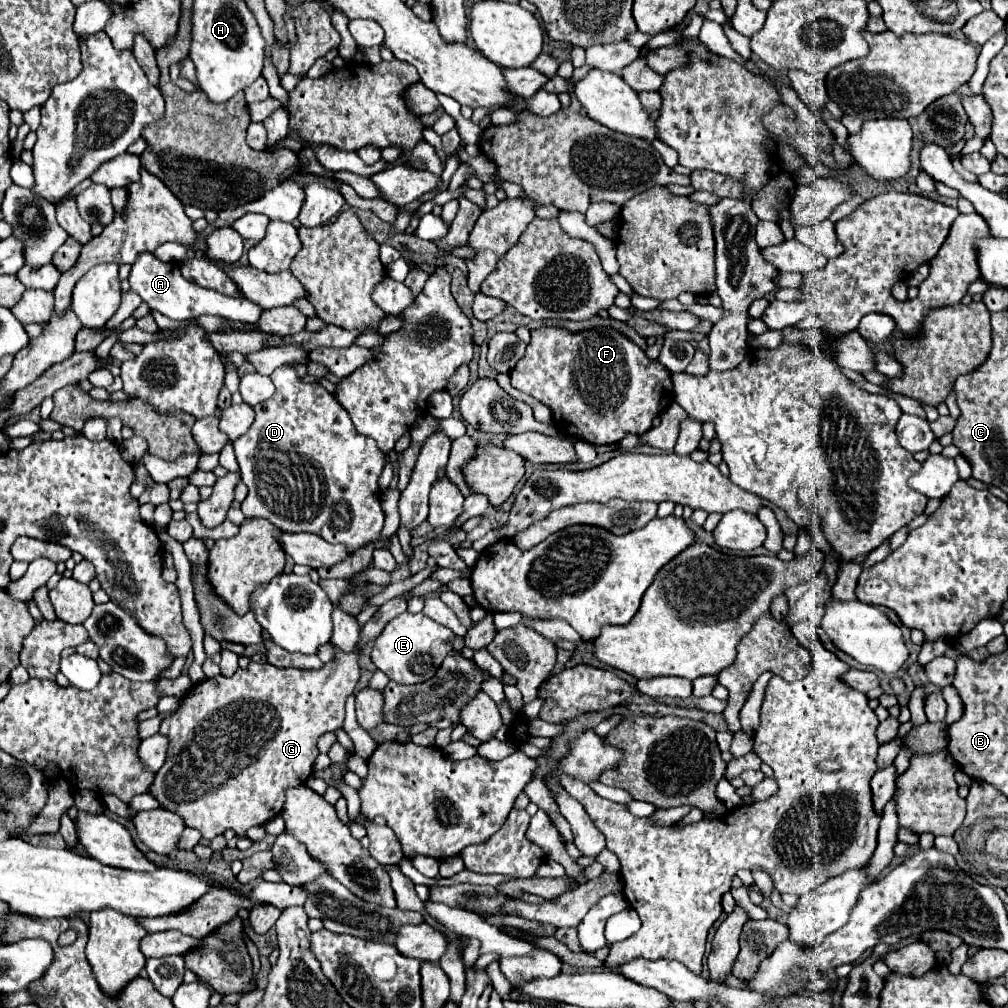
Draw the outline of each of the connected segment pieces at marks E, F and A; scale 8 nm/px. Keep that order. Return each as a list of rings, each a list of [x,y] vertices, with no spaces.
[[[403,612],[395,616],[391,622],[387,622],[383,632],[377,636],[373,644],[371,660],[381,672],[389,676],[389,680],[399,684],[419,684],[435,676],[445,656],[453,650],[453,640],[455,634],[449,628],[433,622],[425,614]]]
[[[563,328],[533,330],[525,356],[511,370],[511,384],[551,408],[561,436],[589,444],[615,444],[627,434],[643,434],[653,418],[673,402],[667,368],[649,360],[629,338],[609,328],[579,334]]]
[[[153,254],[139,256],[139,260],[131,268],[129,284],[143,298],[143,302],[149,304],[151,310],[161,312],[163,316],[167,316],[171,320],[193,320],[197,316],[211,314],[211,316],[221,316],[221,318],[229,318],[229,320],[255,324],[263,314],[263,308],[259,304],[247,300],[245,296],[225,296],[221,292],[191,284],[189,280],[185,280],[181,276],[177,264],[171,264],[171,262],[165,264],[165,262],[157,260]]]

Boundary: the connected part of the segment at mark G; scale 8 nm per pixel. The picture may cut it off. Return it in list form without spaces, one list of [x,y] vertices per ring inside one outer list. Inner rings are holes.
[[[359,648],[355,654],[343,654],[339,650],[335,650],[335,658],[331,662],[327,662],[319,672],[303,672],[303,670],[295,670],[295,668],[275,668],[271,664],[255,664],[251,662],[245,670],[239,668],[239,672],[235,672],[231,678],[225,678],[225,676],[213,676],[213,678],[207,678],[203,680],[201,684],[193,686],[191,692],[185,696],[181,708],[167,716],[161,724],[161,734],[165,734],[169,738],[169,750],[167,750],[167,762],[163,764],[163,768],[155,774],[155,782],[151,786],[151,796],[167,810],[179,814],[185,824],[189,828],[195,828],[201,832],[201,836],[205,840],[213,840],[217,834],[223,834],[225,830],[233,830],[237,836],[245,836],[245,832],[251,828],[251,826],[261,826],[265,824],[267,820],[273,820],[275,816],[279,816],[283,804],[285,804],[285,790],[287,788],[293,788],[293,786],[301,786],[307,782],[307,778],[313,774],[313,764],[315,764],[315,758],[319,756],[319,750],[317,750],[317,738],[325,732],[333,732],[337,728],[343,726],[343,720],[345,720],[345,700],[347,696],[353,692],[357,680],[359,680]]]

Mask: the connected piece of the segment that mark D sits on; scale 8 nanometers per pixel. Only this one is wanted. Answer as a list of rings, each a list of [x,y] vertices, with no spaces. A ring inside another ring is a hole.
[[[279,366],[275,372],[271,374],[271,380],[275,384],[275,394],[271,398],[267,398],[263,404],[257,404],[255,406],[255,422],[253,426],[249,428],[247,434],[243,434],[241,438],[237,438],[233,442],[233,450],[235,450],[235,456],[237,456],[237,462],[239,462],[239,474],[241,474],[241,480],[247,484],[249,488],[249,494],[247,498],[243,500],[241,504],[241,510],[247,518],[265,518],[265,520],[271,520],[273,526],[277,526],[279,530],[283,532],[313,532],[317,536],[321,536],[323,540],[331,542],[331,544],[345,544],[347,552],[355,552],[363,546],[367,546],[369,542],[375,544],[375,548],[389,548],[389,538],[385,538],[381,534],[383,530],[383,520],[385,520],[385,514],[381,510],[381,504],[379,504],[379,484],[377,484],[377,478],[383,470],[383,464],[385,464],[385,454],[377,448],[375,440],[359,434],[347,414],[347,410],[335,400],[333,394],[329,394],[321,384],[309,384],[309,382],[303,382],[297,372],[289,366]]]

